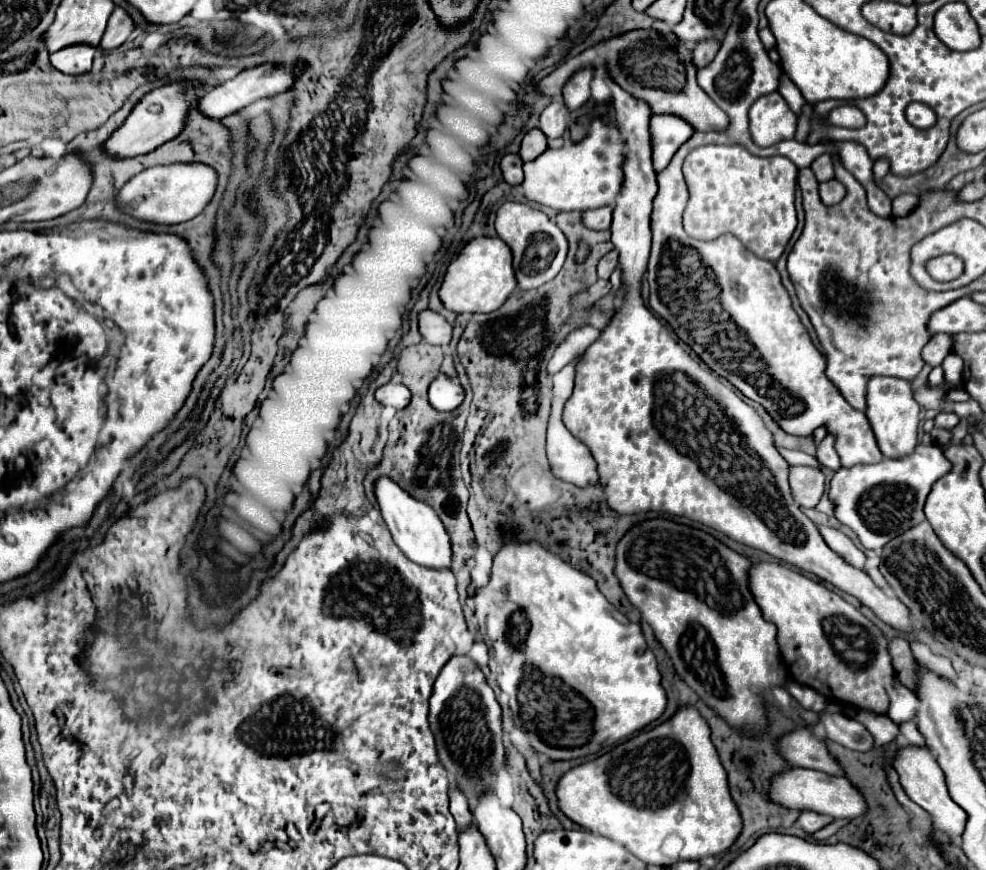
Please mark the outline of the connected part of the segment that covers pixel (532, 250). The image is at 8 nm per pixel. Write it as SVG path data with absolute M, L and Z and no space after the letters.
M503 203L503 207L499 207L497 211L495 229L497 229L497 235L513 251L513 269L515 269L519 289L539 287L551 281L563 267L569 251L567 237L557 227L557 223L553 223L543 211L533 209L525 203Z

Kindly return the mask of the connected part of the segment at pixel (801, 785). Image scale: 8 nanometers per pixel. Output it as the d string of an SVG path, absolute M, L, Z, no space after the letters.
M793 767L789 771L783 771L779 775L773 777L771 781L771 789L769 789L769 797L785 807L791 809L799 809L799 811L815 811L815 813L823 813L835 819L841 817L859 817L863 813L867 813L867 801L861 795L859 787L853 785L849 779L845 777L837 777L837 775L827 775L823 771L815 771L815 769L801 769L801 767Z

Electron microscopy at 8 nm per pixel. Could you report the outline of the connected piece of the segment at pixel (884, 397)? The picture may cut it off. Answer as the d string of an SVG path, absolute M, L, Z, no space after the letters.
M871 377L867 383L867 411L865 415L871 421L877 445L887 459L901 459L911 455L917 445L917 427L919 427L921 407L913 399L911 383L899 377Z

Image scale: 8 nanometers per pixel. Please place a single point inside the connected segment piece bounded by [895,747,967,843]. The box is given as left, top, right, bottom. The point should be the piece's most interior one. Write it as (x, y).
(919, 773)

